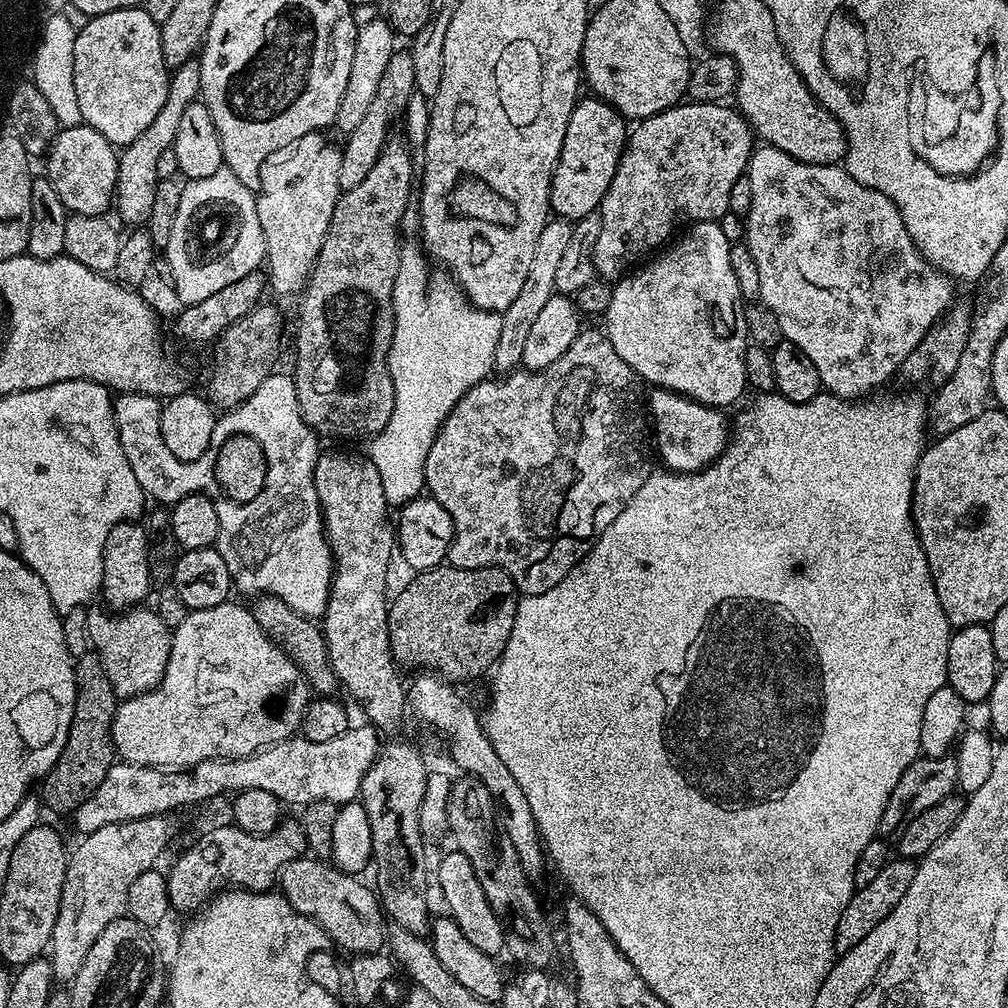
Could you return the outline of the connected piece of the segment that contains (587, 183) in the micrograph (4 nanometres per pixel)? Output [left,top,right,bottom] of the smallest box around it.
[550,99,626,222]

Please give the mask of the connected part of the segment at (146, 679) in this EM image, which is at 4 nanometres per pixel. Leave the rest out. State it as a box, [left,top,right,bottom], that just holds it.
[88,611,172,701]

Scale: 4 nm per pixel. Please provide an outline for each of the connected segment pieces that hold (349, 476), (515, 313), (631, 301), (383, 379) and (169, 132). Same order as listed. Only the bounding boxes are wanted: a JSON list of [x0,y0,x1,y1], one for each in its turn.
[[315,451,406,729],[492,222,571,374],[602,220,750,410],[296,150,414,437],[114,58,202,226]]

